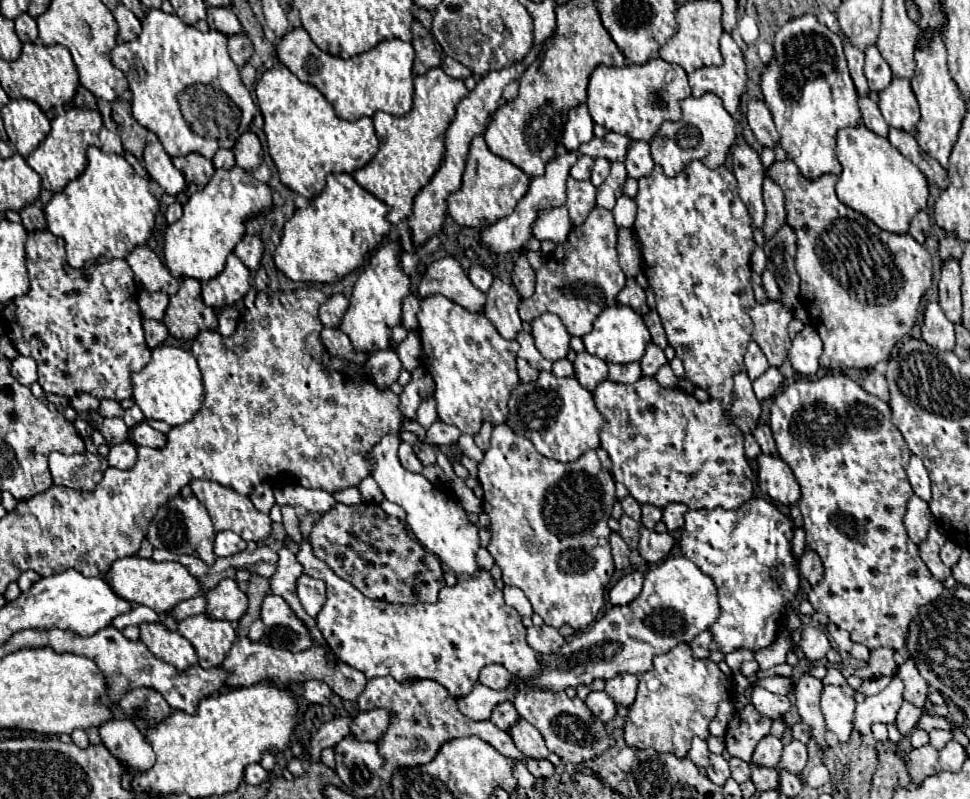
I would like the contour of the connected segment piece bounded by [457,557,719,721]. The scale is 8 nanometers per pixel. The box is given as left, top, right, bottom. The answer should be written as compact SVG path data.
M667 557L645 573L641 593L627 605L611 607L601 619L593 623L587 633L579 633L555 653L539 655L541 675L527 679L511 679L507 689L493 691L485 685L475 685L467 697L457 701L459 711L471 719L485 721L491 717L495 705L513 701L521 689L535 691L563 691L567 687L591 685L595 679L613 679L619 673L641 675L651 671L653 657L667 653L677 643L691 643L695 635L707 631L719 617L715 583L699 571L687 557Z

